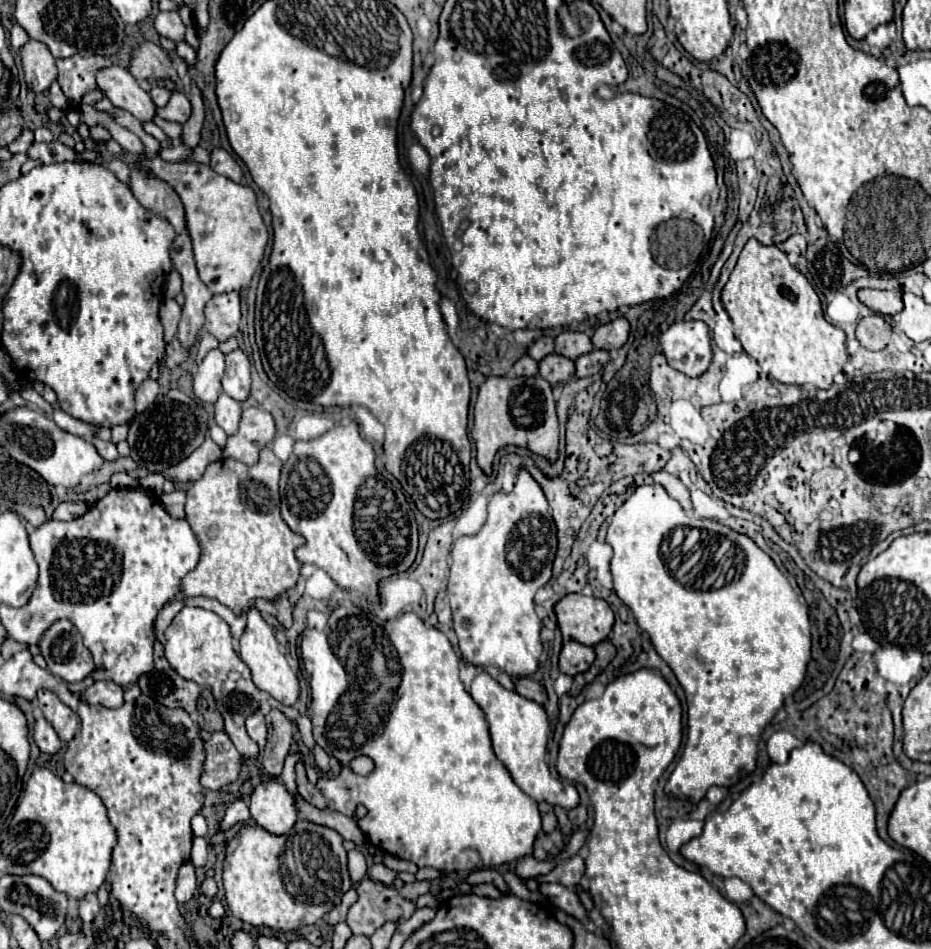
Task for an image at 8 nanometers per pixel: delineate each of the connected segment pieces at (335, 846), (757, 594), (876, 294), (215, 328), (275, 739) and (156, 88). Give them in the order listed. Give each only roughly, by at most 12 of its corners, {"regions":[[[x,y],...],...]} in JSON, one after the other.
{"regions":[[[321,827],[321,839],[329,843],[339,861],[347,859],[343,837],[329,827]],[[641,485],[607,531],[617,597],[687,695],[665,793],[757,767],[811,659],[787,577],[725,526],[721,589],[673,581],[695,527]],[[861,289],[859,301],[879,315],[903,309],[901,291]],[[239,293],[215,295],[205,305],[205,329],[219,341],[237,335]],[[279,709],[267,713],[269,735],[261,757],[279,777],[293,743],[295,723]],[[153,85],[149,95],[157,107],[165,107],[171,89]]]}

